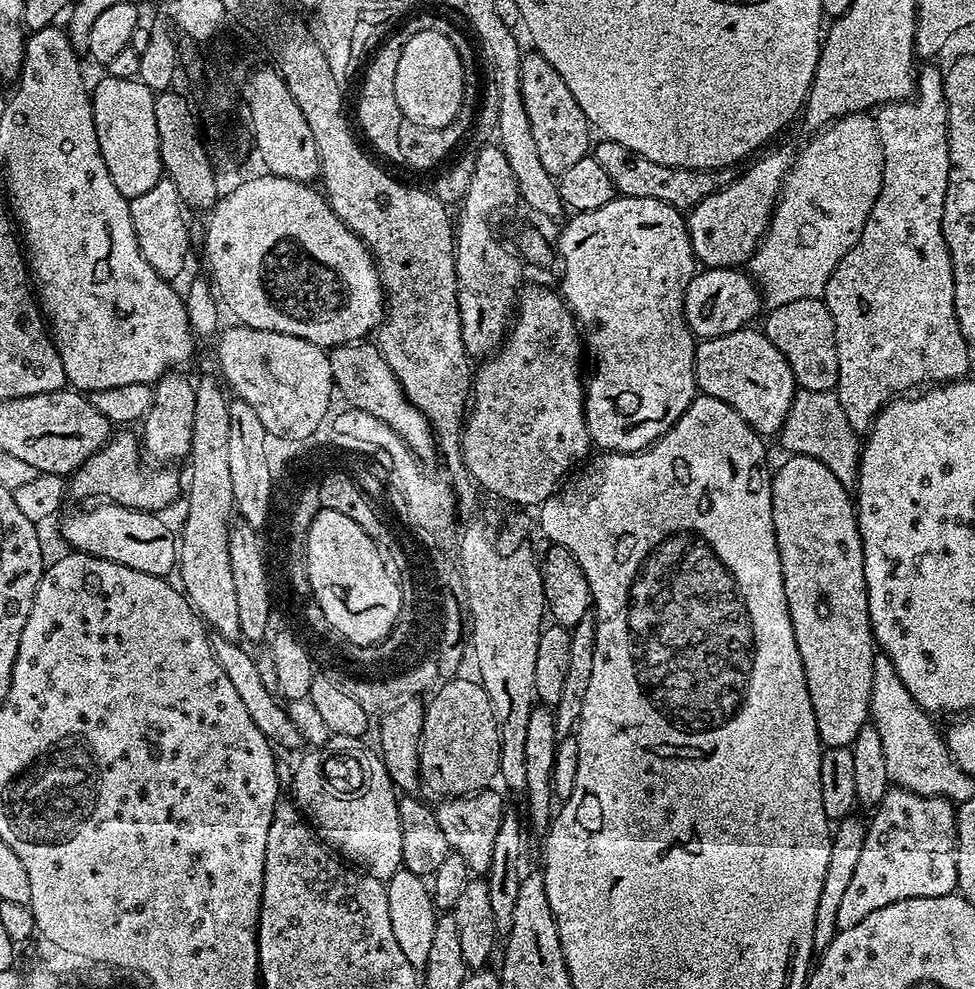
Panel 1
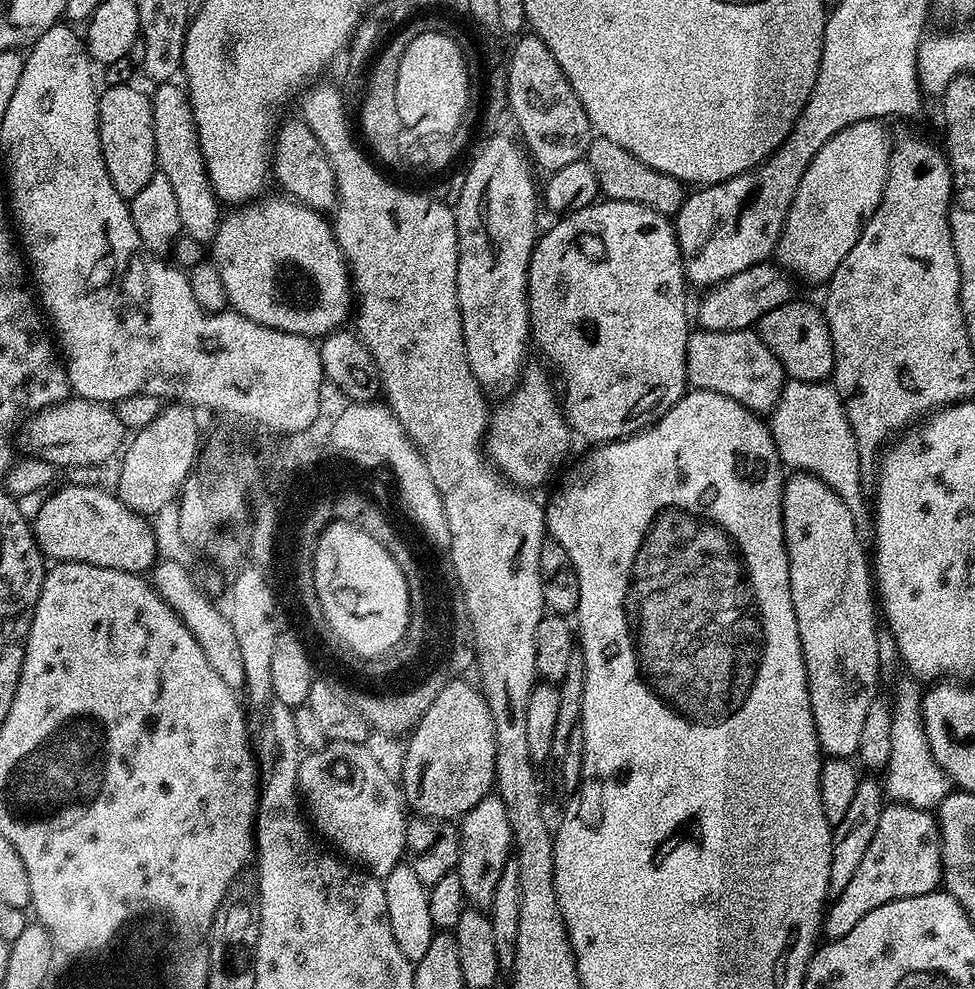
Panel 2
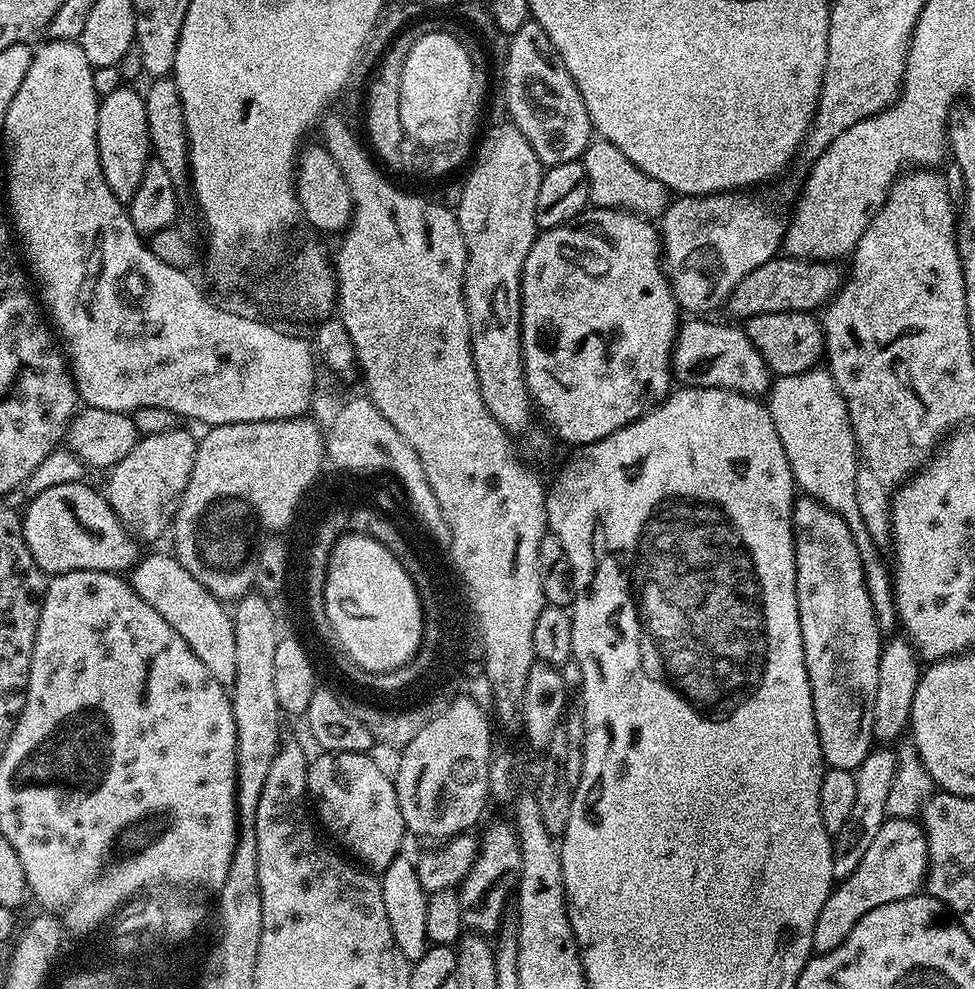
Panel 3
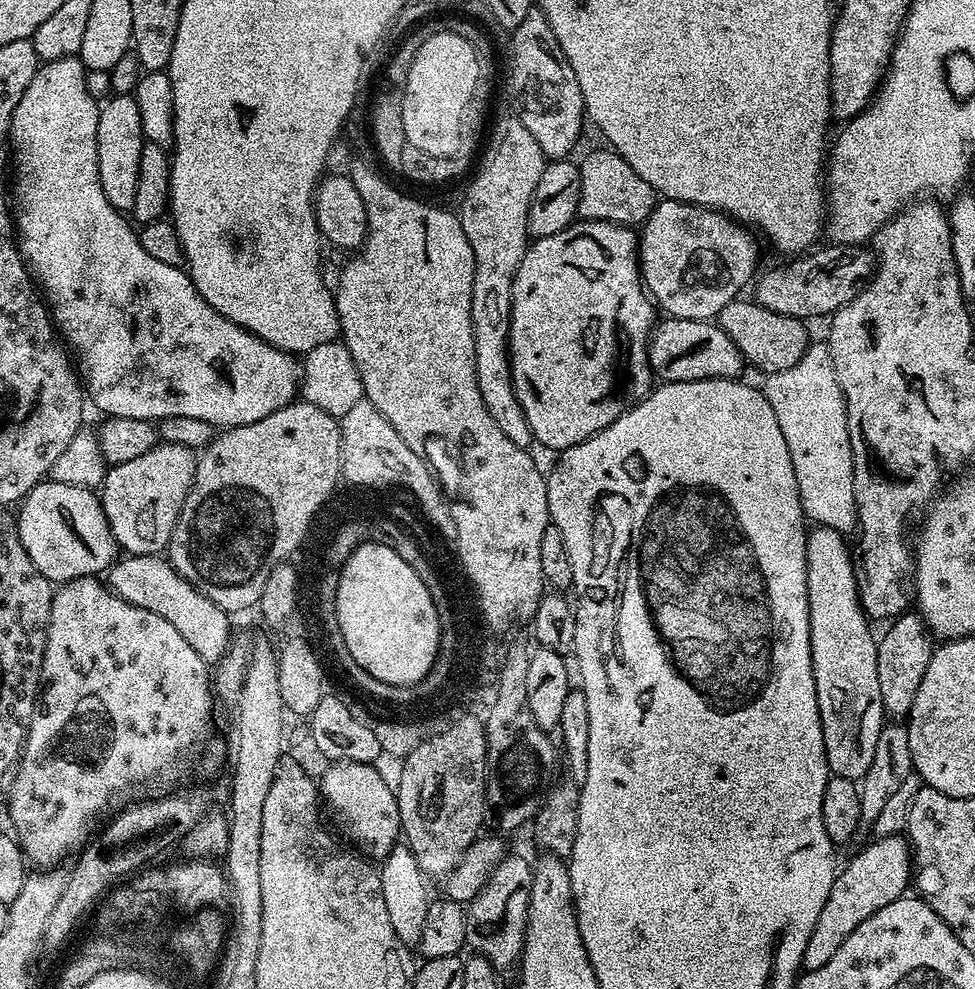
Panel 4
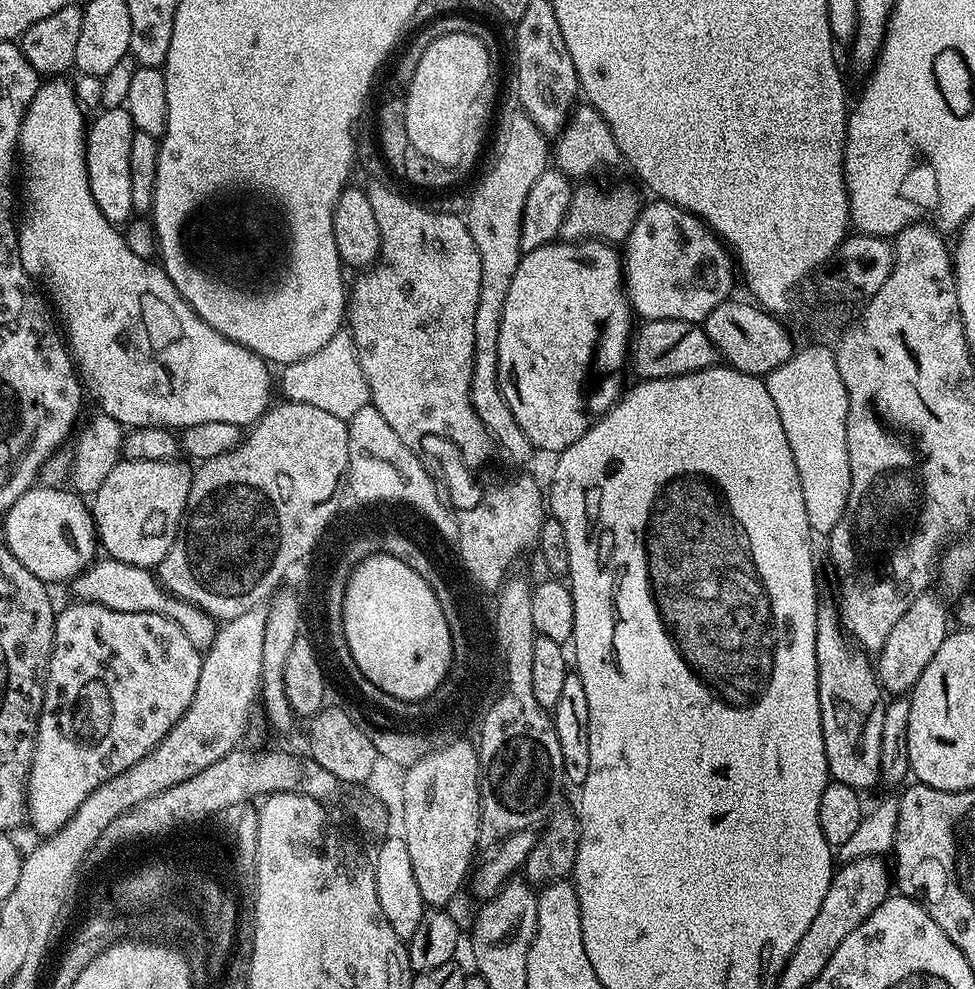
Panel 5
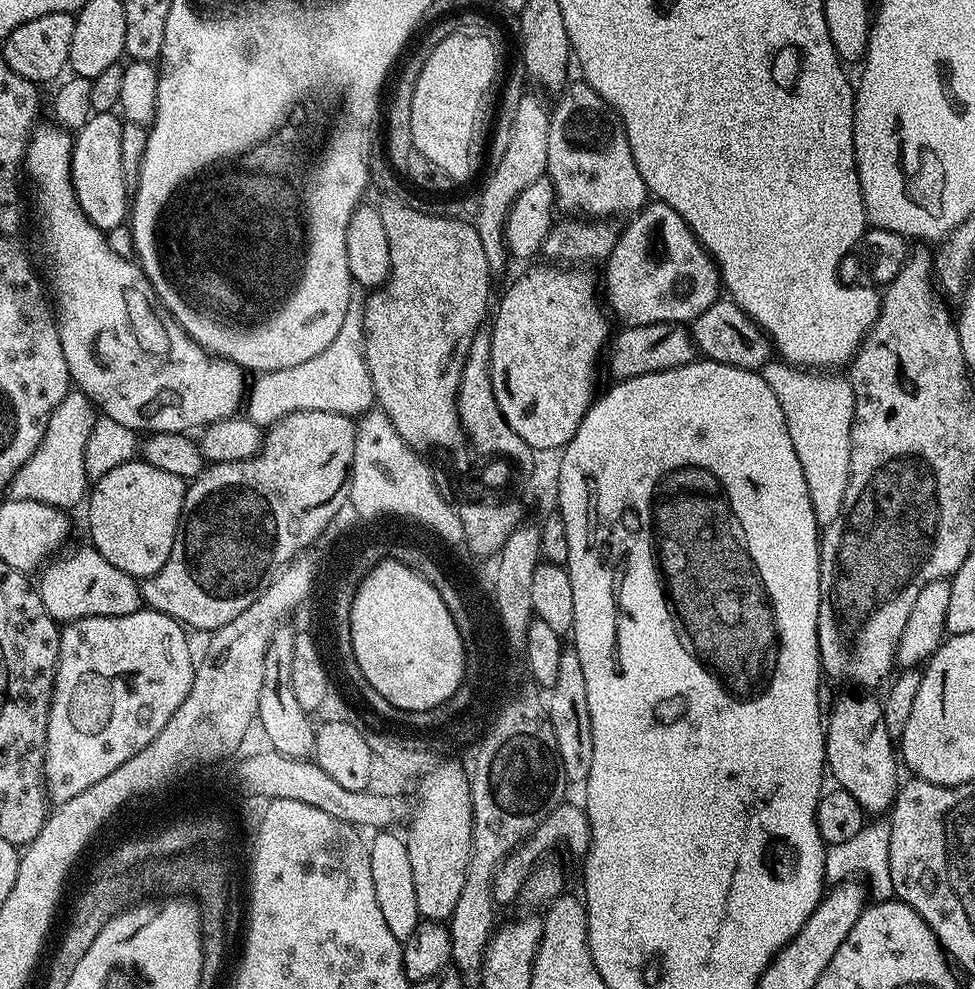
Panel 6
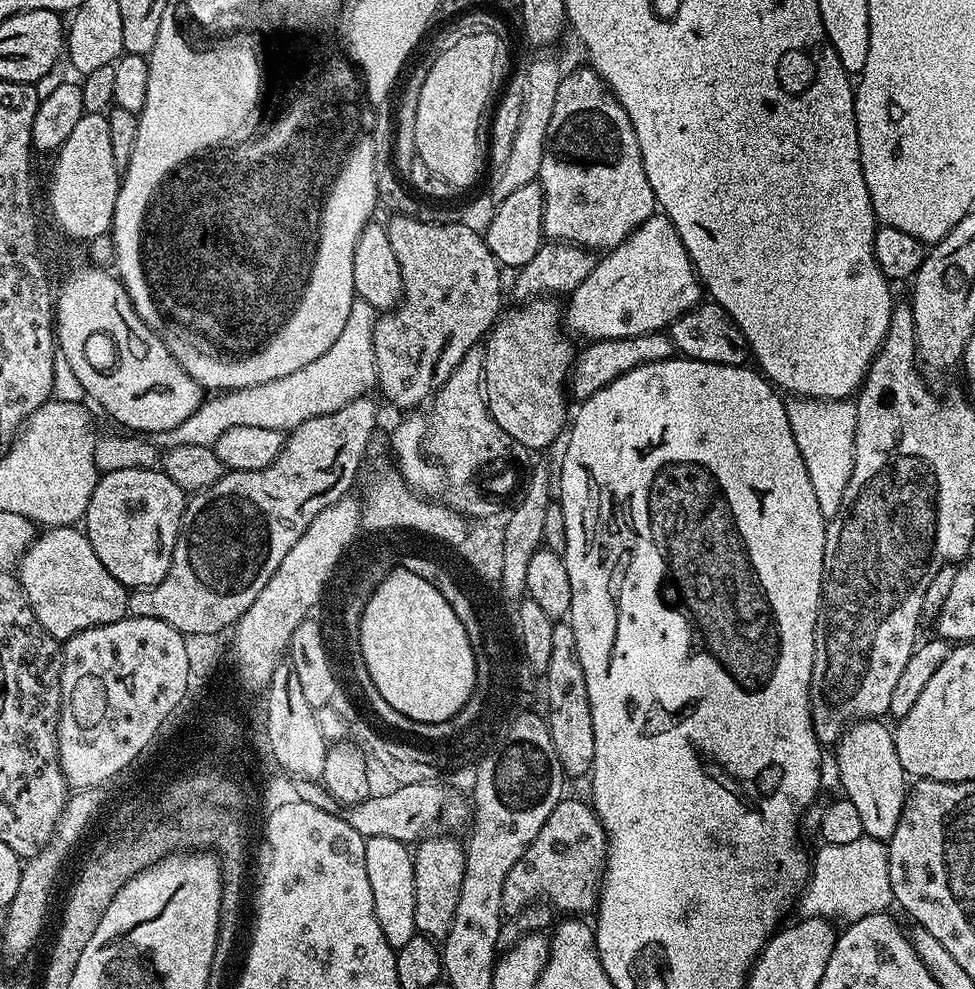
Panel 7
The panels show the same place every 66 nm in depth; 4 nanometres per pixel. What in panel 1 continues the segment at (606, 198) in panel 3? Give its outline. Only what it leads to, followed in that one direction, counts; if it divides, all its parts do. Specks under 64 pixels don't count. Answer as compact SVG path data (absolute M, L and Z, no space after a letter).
M601 139L600 145L595 145L594 155L598 163L614 182L616 191L621 196L634 198L658 198L670 206L681 210L691 210L696 207L702 198L710 198L712 194L720 191L734 179L733 173L728 170L709 170L707 168L675 168L662 166L658 162L650 162L650 158L642 158L626 146L613 140Z

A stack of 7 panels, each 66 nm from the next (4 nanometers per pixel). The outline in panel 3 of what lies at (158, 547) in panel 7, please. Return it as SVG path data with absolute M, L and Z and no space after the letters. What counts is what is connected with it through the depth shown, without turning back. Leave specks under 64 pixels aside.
M183 426L162 434L141 436L134 450L130 450L122 462L113 464L107 473L108 505L137 541L156 540L169 531L186 482L190 482L190 470L194 470L197 443L197 437L192 437Z

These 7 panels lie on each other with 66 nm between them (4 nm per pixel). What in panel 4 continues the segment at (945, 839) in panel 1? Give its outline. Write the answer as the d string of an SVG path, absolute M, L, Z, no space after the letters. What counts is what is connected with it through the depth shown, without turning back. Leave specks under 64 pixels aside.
M903 835L879 836L873 839L873 844L868 844L848 865L841 867L836 874L836 881L830 890L830 898L826 898L826 906L822 906L822 914L818 914L818 922L814 922L814 934L810 934L810 942L806 942L804 951L803 967L809 972L818 970L818 966L826 966L830 958L834 958L834 953L870 914L882 910L882 906L890 906L890 902L900 899L909 891L914 880L914 861L912 859L912 849Z

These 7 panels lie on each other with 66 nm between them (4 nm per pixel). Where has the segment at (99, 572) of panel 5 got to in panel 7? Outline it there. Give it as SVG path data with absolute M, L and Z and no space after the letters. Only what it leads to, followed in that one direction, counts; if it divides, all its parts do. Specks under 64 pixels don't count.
M49 527L24 551L18 579L40 625L61 642L87 628L118 622L128 615L129 589L125 588L94 554L79 527Z

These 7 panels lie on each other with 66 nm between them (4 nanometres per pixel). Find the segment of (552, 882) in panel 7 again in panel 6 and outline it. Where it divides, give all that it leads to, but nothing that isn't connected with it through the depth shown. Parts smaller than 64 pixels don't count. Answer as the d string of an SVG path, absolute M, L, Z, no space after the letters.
M562 802L550 813L542 823L531 832L519 846L513 850L498 866L498 870L492 879L492 900L498 906L504 904L515 905L517 903L523 883L529 872L545 857L549 855L559 844L565 844L576 858L583 857L592 841L592 831L588 825L588 816L584 813L579 803L568 804Z

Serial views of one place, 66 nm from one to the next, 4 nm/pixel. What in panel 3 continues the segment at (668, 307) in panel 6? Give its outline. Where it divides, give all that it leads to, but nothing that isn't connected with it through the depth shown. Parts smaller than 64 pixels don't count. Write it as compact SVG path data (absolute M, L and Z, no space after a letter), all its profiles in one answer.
M733 190L731 192L715 192L713 196L682 196L677 195L675 199L669 203L668 208L664 211L664 215L659 217L658 231L662 241L662 263L664 271L668 273L668 281L672 287L672 293L676 299L676 303L681 309L688 314L708 314L711 308L716 308L727 301L728 296L734 290L734 286L738 286L738 282L742 282L742 278L746 278L746 274L750 274L750 270L758 270L758 266L762 266L762 262L770 262L781 251L784 243L784 233L786 231L785 217L780 217L780 208L776 205L776 200L772 196L763 196L760 190Z

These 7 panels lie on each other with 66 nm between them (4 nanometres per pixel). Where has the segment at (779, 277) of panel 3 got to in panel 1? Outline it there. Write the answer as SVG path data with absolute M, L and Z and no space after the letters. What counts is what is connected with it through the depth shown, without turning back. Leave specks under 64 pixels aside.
M739 267L697 271L684 295L684 316L688 319L688 328L700 340L722 338L722 334L734 334L734 330L749 327L760 308L762 293L759 284Z

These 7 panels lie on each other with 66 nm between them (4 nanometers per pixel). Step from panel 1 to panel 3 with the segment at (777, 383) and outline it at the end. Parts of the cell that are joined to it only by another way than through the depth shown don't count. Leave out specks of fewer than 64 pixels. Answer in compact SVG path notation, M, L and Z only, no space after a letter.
M688 318L681 323L676 334L676 343L672 345L672 374L675 383L685 388L725 388L731 392L741 392L744 396L763 397L768 389L772 387L774 376L773 373L769 372L768 363L764 361L762 354L758 354L754 342L750 342L747 331L743 327L731 328L728 324L715 324L714 321L708 319L712 318Z

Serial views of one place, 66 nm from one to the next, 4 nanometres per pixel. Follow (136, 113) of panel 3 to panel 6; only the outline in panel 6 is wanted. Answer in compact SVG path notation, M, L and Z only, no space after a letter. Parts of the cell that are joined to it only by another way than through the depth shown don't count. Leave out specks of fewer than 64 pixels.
M97 112L72 141L72 185L76 201L95 228L112 229L130 216L130 186L122 170L122 120L116 112Z

